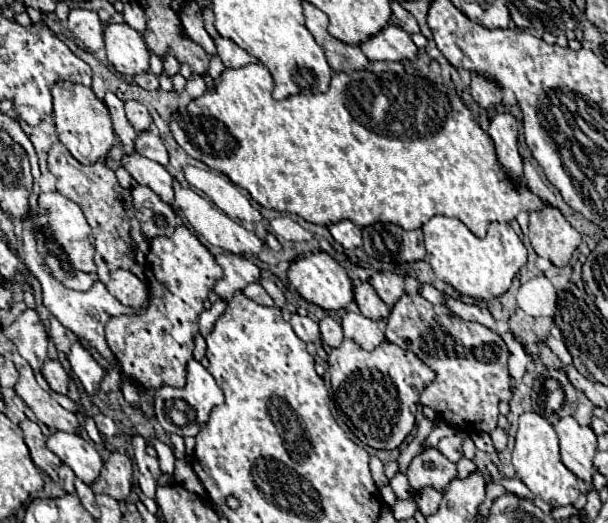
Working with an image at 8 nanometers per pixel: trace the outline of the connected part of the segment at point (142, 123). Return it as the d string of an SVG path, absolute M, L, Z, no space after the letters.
M125 101L125 113L127 113L129 123L131 123L137 131L145 131L145 129L149 129L149 125L153 123L147 107L141 105L139 101Z

